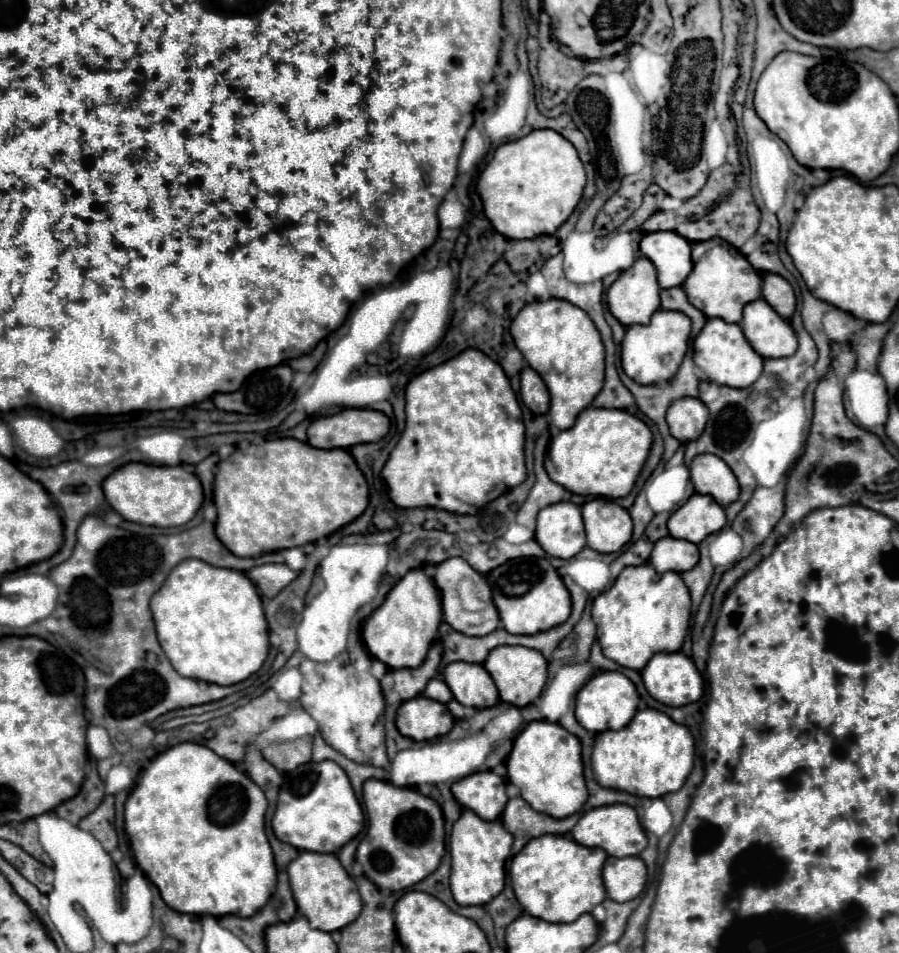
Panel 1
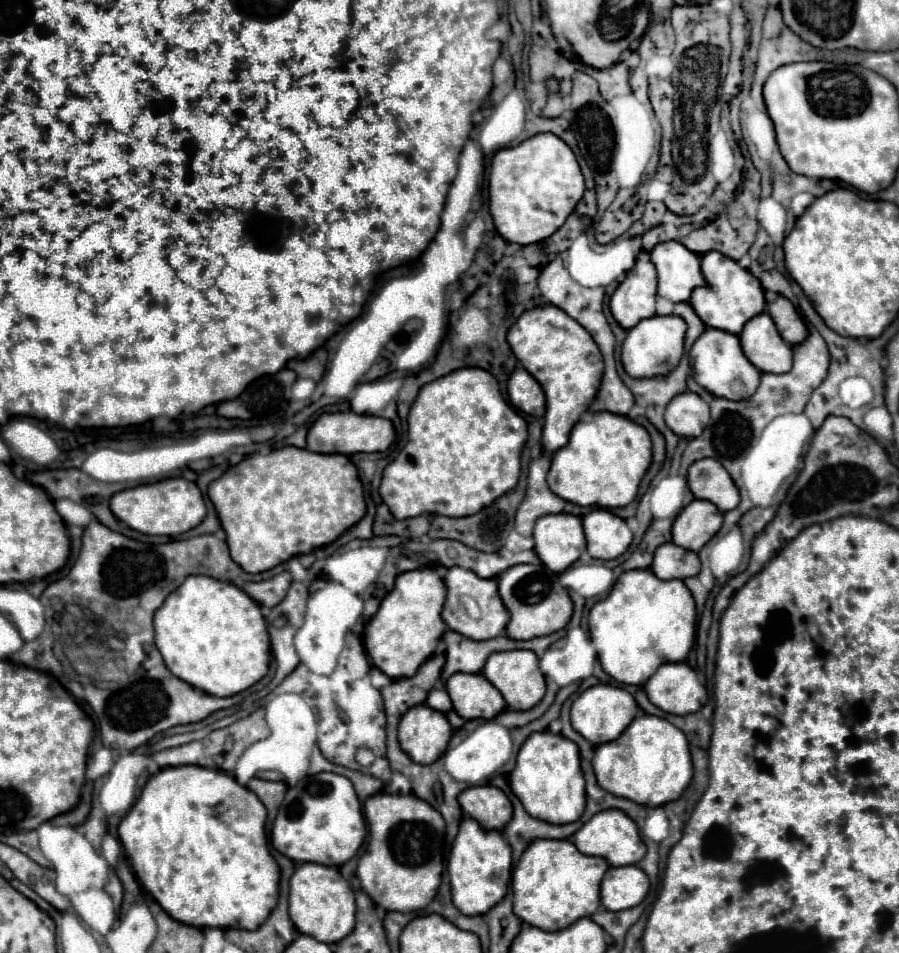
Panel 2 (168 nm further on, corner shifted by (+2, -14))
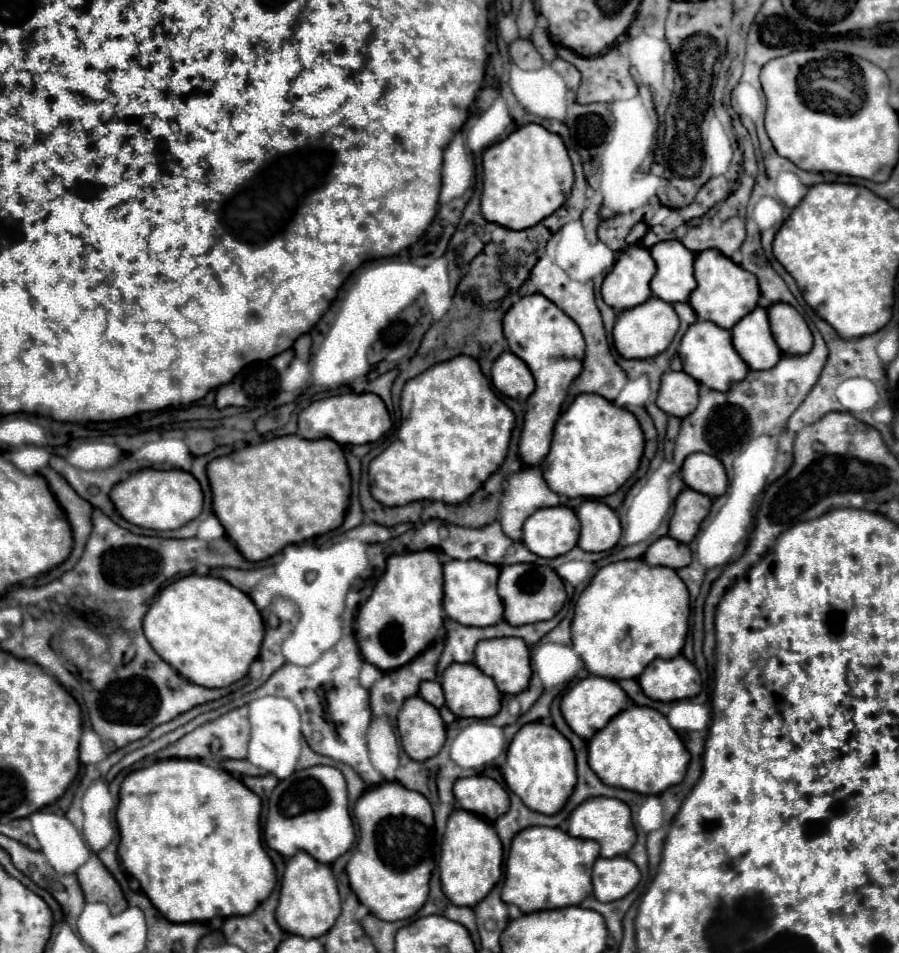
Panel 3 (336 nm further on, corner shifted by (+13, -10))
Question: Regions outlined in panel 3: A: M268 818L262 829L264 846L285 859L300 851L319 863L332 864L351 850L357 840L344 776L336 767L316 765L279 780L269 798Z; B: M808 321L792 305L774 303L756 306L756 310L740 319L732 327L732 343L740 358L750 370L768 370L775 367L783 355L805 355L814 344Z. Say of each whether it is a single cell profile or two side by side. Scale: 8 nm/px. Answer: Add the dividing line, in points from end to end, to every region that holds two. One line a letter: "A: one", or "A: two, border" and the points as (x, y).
A: one
B: two, border (766, 306), (771, 335), (783, 354)

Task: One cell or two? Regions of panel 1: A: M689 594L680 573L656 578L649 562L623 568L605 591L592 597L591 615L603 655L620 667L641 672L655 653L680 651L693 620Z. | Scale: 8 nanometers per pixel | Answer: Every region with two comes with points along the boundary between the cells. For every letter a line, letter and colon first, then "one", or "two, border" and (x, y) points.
A: one

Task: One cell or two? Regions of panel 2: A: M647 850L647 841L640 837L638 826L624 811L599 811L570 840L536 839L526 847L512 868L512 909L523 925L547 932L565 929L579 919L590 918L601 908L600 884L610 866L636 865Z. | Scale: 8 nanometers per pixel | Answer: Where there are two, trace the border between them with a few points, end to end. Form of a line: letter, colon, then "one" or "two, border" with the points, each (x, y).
A: two, border (571, 839), (574, 846), (580, 852), (601, 856), (610, 865)

